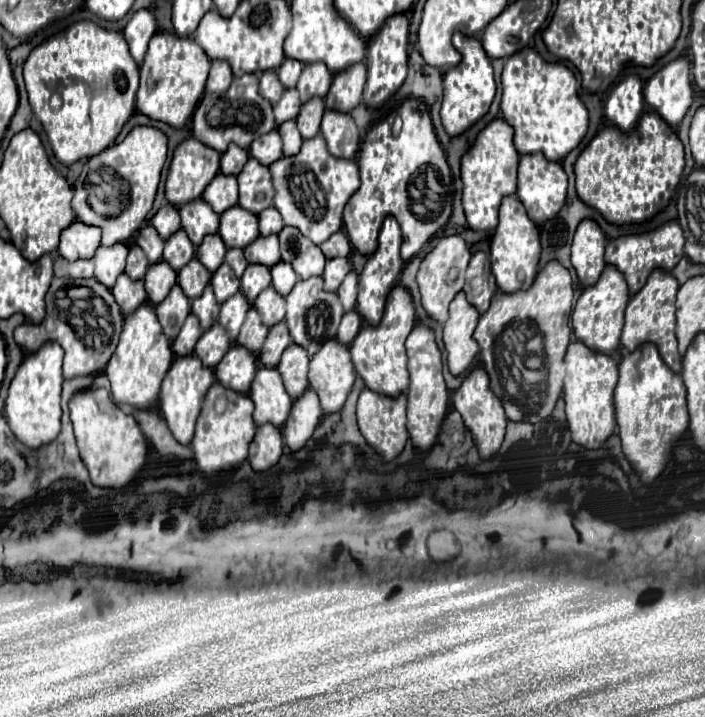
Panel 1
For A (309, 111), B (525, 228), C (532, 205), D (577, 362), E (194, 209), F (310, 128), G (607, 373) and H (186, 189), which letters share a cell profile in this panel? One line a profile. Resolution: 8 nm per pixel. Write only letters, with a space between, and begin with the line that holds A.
A F
B
C
D G
E
H

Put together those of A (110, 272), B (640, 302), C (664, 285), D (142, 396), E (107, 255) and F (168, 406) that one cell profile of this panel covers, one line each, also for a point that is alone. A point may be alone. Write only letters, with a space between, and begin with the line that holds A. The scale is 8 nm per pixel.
A E
B C
D
F

